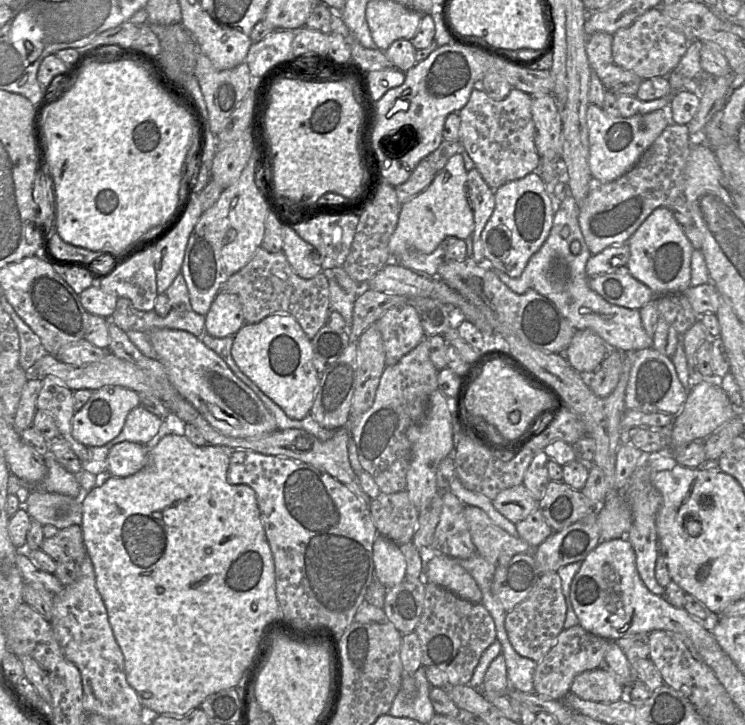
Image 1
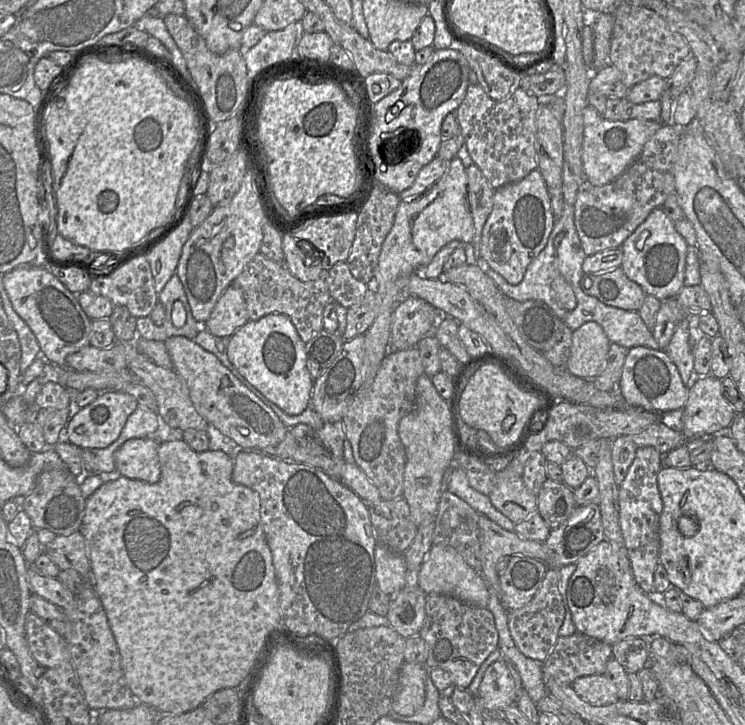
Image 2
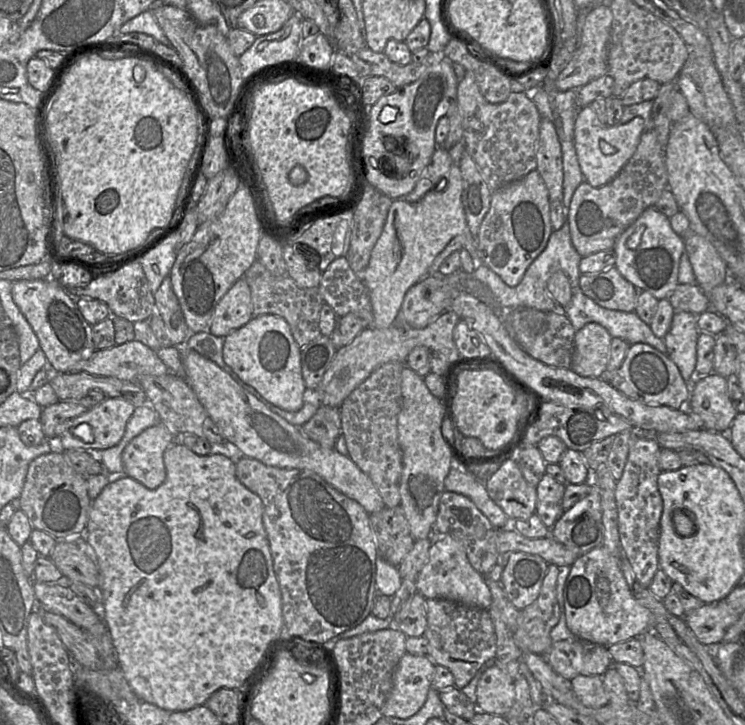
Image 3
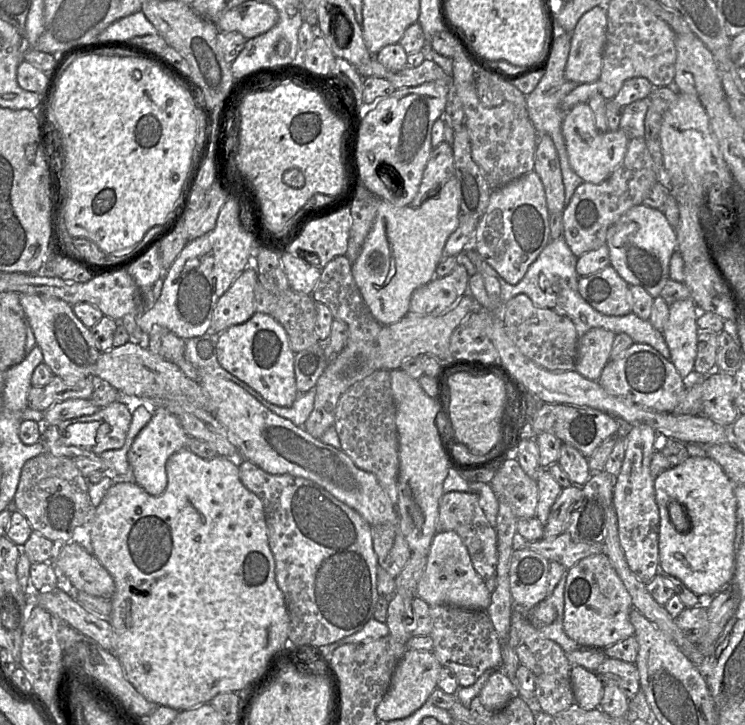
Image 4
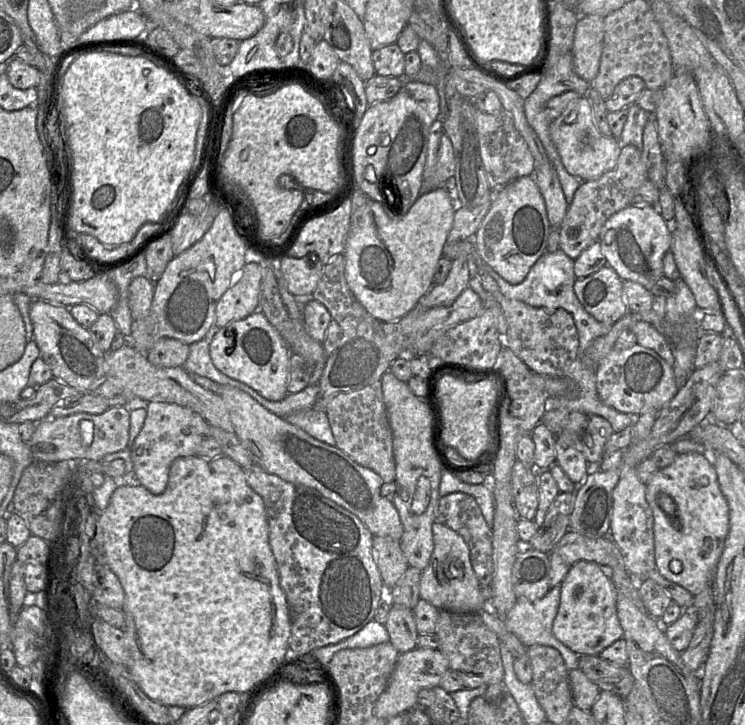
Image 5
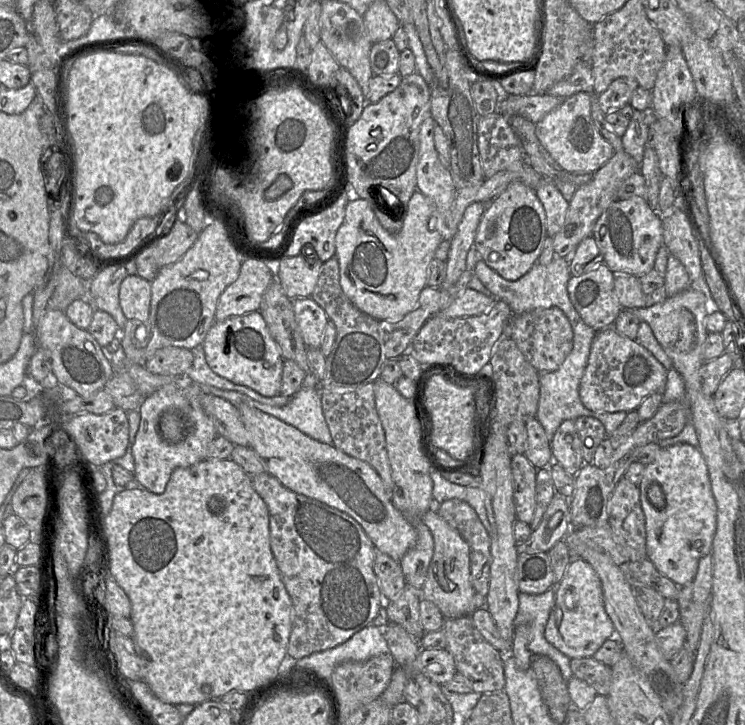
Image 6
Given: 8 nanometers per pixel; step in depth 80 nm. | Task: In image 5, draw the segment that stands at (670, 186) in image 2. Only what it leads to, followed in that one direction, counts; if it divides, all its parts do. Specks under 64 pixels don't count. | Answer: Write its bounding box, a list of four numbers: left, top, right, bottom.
[559,145,647,260]

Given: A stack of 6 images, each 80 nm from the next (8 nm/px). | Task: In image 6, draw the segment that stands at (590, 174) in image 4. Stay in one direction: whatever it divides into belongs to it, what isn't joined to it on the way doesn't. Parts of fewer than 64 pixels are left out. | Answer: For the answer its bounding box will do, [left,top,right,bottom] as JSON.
[535,92,615,173]

